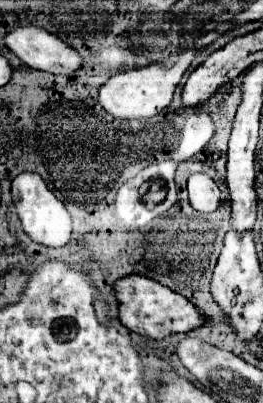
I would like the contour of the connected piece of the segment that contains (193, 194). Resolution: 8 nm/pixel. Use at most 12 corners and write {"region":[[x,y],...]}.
{"region":[[191,174],[189,202],[197,212],[215,212],[219,186],[209,174]]}

